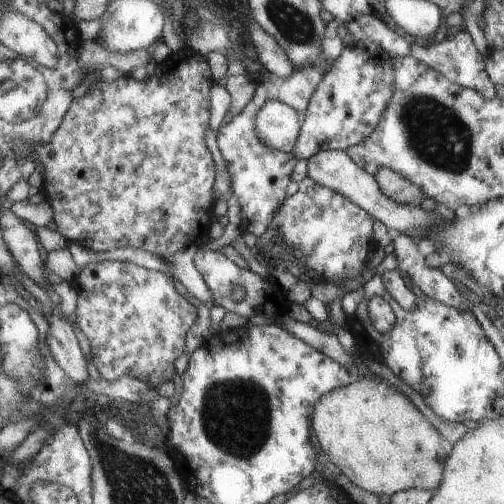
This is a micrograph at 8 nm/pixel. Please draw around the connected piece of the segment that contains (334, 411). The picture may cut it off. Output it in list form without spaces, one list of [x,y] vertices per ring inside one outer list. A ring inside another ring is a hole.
[[[363,374],[352,383],[327,391],[315,402],[311,426],[324,451],[324,459],[332,462],[355,486],[381,496],[391,496],[405,489],[435,491],[445,452],[436,428],[415,410],[415,406],[387,381]]]

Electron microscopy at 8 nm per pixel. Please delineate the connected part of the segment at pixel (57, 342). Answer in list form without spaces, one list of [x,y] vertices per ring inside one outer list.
[[[55,310],[47,312],[47,319],[50,325],[47,343],[52,355],[75,382],[87,384],[90,378],[85,352],[81,350],[73,328]]]

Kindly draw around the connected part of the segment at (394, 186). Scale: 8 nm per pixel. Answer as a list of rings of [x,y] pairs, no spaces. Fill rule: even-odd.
[[[383,167],[372,176],[378,182],[379,190],[392,198],[395,202],[406,205],[419,205],[425,198],[418,186],[411,184],[403,176]]]

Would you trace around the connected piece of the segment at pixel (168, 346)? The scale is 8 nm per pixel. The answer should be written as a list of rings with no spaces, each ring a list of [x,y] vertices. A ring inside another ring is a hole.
[[[106,260],[87,263],[71,284],[77,291],[77,324],[89,340],[93,362],[103,379],[119,381],[121,376],[128,374],[148,384],[149,388],[171,380],[173,360],[181,356],[185,332],[197,316],[195,306],[185,302],[185,298],[175,292],[171,275],[147,270],[129,261]]]

